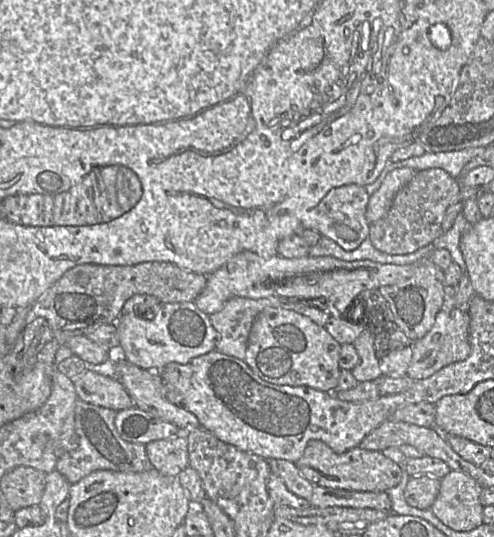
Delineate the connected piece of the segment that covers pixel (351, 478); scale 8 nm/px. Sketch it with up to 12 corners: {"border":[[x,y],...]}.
{"border":[[311,440],[295,462],[321,487],[386,492],[402,479],[381,451]]}

